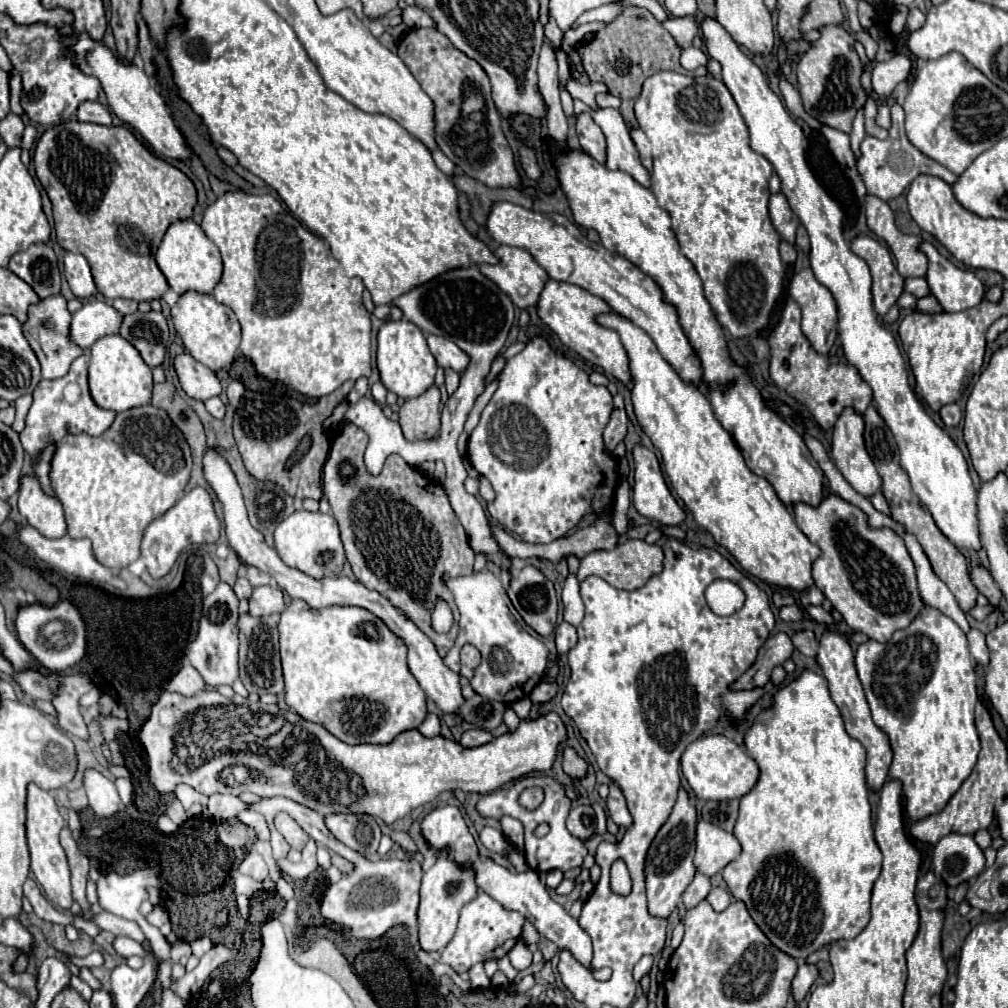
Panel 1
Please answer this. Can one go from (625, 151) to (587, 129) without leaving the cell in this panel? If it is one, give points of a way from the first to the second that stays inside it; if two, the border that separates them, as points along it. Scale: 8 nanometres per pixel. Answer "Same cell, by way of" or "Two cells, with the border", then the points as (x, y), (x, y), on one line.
Two cells, with the border (575, 115), (591, 113), (591, 117), (594, 118), (599, 128), (602, 128), (607, 143), (607, 159), (605, 164)

